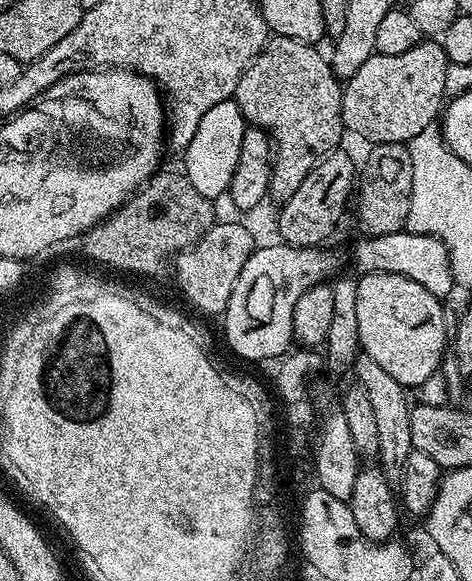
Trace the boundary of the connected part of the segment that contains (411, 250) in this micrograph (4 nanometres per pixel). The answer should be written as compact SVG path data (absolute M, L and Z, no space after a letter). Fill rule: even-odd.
M404 231L393 235L363 237L355 245L355 265L359 268L360 274L405 275L405 279L413 279L413 283L421 283L425 291L440 299L446 298L446 293L453 289L451 268L447 262L447 248L437 238L429 235Z

